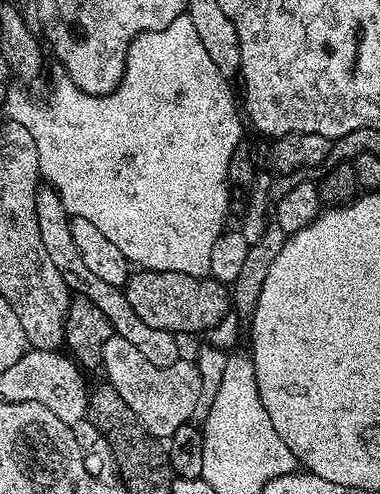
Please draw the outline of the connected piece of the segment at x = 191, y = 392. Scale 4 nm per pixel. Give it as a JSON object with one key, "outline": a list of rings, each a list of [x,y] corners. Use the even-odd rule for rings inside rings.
{"outline":[[[113,334],[108,337],[104,345],[101,370],[106,371],[105,382],[111,383],[116,393],[124,397],[128,409],[136,413],[140,425],[144,425],[144,429],[148,429],[148,433],[152,433],[152,437],[156,437],[159,441],[169,440],[170,435],[176,433],[178,424],[189,421],[192,417],[192,409],[196,409],[196,397],[200,397],[200,373],[197,362],[190,360],[189,363],[186,357],[179,358],[178,362],[167,367],[157,367],[152,365],[152,361],[145,359],[142,354],[136,353],[136,345],[124,341],[124,337]]]}

